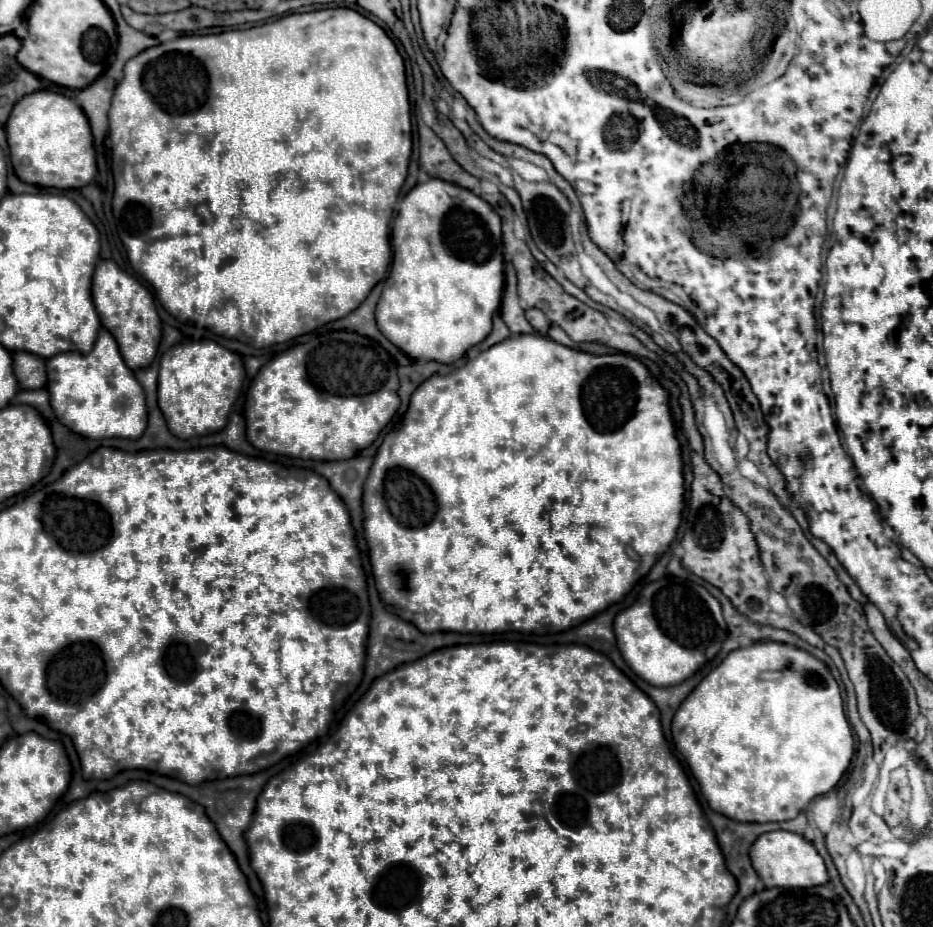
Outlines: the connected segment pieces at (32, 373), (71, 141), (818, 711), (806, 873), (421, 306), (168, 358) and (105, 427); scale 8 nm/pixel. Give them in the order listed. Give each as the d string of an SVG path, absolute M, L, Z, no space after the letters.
M15 353L13 371L21 389L45 387L45 359L33 357L33 353Z
M53 91L25 95L7 121L9 157L17 177L25 183L55 189L81 189L97 175L93 137L81 107Z
M757 641L749 647L741 647L731 651L713 671L709 671L701 683L685 697L685 701L679 705L673 721L671 721L671 735L675 741L677 751L687 759L693 777L699 781L701 793L705 795L709 807L733 821L749 821L749 823L769 823L769 821L787 821L797 817L805 805L821 793L831 791L843 773L849 767L849 761L855 751L855 741L853 741L853 731L847 723L847 717L841 709L841 693L839 685L833 679L831 671L823 661L813 657L811 653L797 649L795 645L785 645L785 643L775 643L775 641Z
M771 831L757 837L757 841L749 849L751 865L757 871L759 879L765 887L785 887L785 889L799 889L799 887L815 887L827 883L827 869L815 847L801 835L791 831Z
M429 179L427 183L415 185L403 197L403 201L397 205L397 209L393 213L393 219L391 219L391 247L393 247L393 265L391 265L389 277L385 281L381 299L377 303L377 311L375 311L377 329L411 359L437 361L437 363L443 363L443 365L455 363L457 359L463 357L463 353L469 347L481 343L491 333L491 319L493 319L493 313L497 311L497 307L501 303L501 293L503 293L503 245L501 245L501 219L499 219L499 215L491 209L489 203L485 203L481 197L469 193L467 189L461 189L457 185L449 185L445 181Z
M197 341L171 347L161 357L157 387L159 409L169 431L179 439L221 431L237 399L243 373L241 355L217 345L215 341Z
M103 327L91 353L59 353L47 359L47 391L57 419L81 437L139 439L147 427L145 393L133 371L123 363L111 333Z

